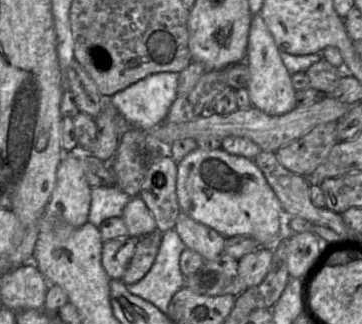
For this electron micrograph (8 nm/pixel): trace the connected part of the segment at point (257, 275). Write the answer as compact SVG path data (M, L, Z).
M260 247L238 261L238 273L244 290L259 285L268 274L273 258L273 249Z

